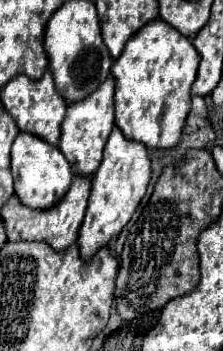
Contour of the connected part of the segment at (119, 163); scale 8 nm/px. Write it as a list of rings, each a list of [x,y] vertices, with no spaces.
[[[113,129],[103,151],[103,161],[91,181],[89,205],[83,219],[83,233],[79,233],[77,239],[77,247],[81,251],[83,261],[89,263],[99,249],[107,247],[111,239],[119,237],[119,233],[123,231],[123,227],[129,223],[135,209],[139,207],[147,191],[149,179],[151,179],[151,163],[147,157],[147,149],[141,149],[141,145],[125,141],[125,137],[117,129]]]

